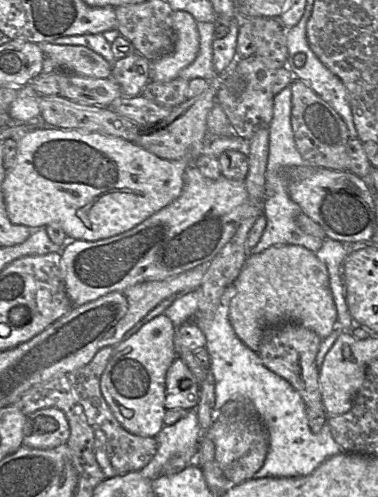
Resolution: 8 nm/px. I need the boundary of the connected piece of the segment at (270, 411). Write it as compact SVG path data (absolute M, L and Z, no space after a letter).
M233 284L228 286L222 294L212 319L202 317L200 314L188 322L195 323L206 337L206 346L210 362L211 373L215 385L215 407L220 410L228 401L250 400L266 430L269 448L263 466L255 473L253 478L266 477L299 477L311 474L326 459L342 452L335 442L330 427L324 424L318 433L313 433L309 427L306 405L297 390L286 380L268 370L262 363L259 355L250 350L237 337L229 320L229 306L236 294Z

